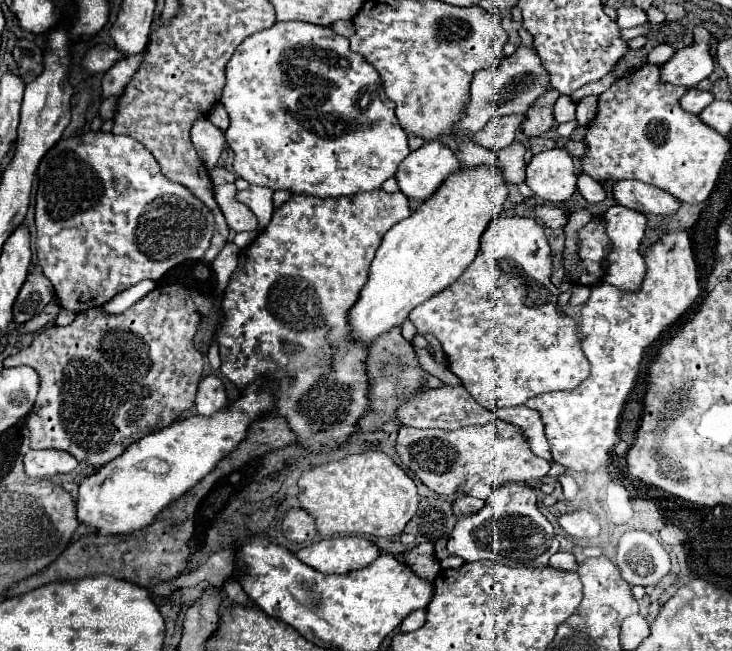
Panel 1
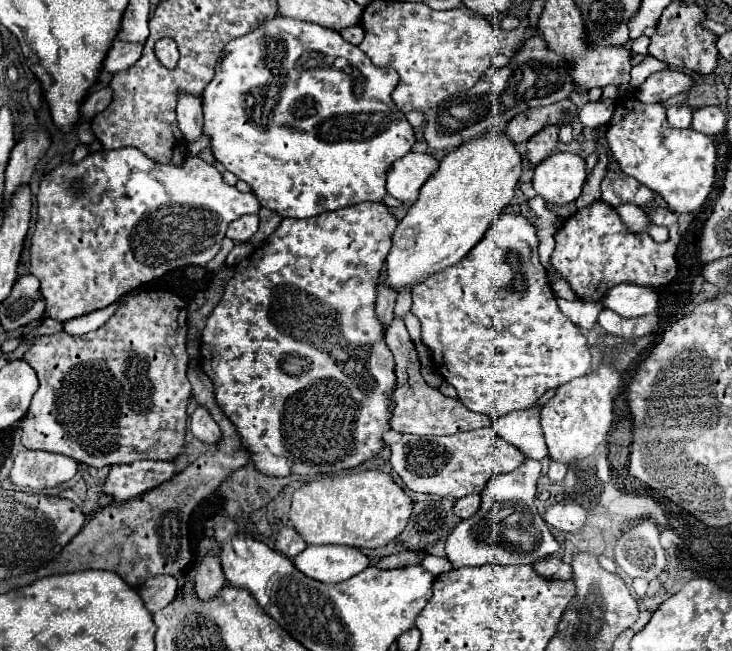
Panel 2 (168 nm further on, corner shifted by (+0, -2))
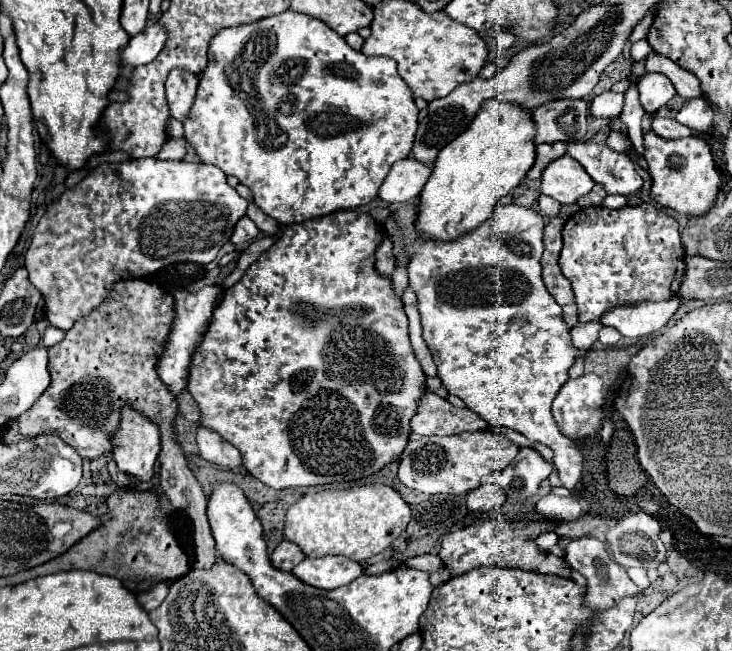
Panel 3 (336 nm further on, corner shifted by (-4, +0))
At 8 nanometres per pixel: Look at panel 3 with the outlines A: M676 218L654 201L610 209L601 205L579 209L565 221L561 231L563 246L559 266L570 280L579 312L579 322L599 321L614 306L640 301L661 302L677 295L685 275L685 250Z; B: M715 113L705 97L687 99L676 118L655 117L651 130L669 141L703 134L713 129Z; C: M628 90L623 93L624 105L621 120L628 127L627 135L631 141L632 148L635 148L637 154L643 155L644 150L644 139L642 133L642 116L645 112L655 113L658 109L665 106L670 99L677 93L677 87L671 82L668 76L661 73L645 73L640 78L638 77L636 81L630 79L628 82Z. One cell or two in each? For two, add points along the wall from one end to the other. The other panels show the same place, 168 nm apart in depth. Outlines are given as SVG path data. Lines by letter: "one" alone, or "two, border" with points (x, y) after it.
A: one
B: two, border (674, 118), (687, 125), (696, 133)
C: two, border (636, 80), (638, 99), (645, 111)

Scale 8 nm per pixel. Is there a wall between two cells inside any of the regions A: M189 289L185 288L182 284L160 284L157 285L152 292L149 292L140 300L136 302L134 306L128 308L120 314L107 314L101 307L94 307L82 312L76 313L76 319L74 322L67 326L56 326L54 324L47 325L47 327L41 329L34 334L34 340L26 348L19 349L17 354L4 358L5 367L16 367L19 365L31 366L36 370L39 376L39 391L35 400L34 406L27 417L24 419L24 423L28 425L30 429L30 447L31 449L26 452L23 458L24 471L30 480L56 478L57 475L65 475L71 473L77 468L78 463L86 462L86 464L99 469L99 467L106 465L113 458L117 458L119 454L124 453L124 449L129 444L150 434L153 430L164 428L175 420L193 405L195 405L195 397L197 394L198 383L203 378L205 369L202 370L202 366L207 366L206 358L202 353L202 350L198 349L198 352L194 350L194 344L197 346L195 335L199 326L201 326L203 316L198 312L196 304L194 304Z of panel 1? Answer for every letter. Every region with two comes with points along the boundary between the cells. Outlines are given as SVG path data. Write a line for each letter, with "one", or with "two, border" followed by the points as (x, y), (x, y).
A: two, border (31, 449), (62, 449), (68, 451), (79, 462)

